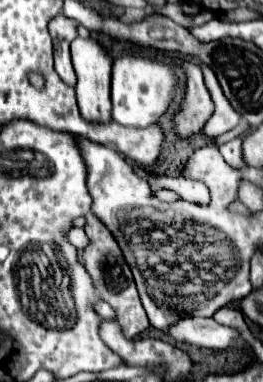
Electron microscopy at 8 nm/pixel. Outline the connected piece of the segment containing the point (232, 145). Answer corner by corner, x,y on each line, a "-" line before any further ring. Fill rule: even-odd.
233,138
229,142
225,142
223,146
219,146
219,152
223,154
225,162
229,162
231,166
239,168
239,166
245,166
241,162
241,138

